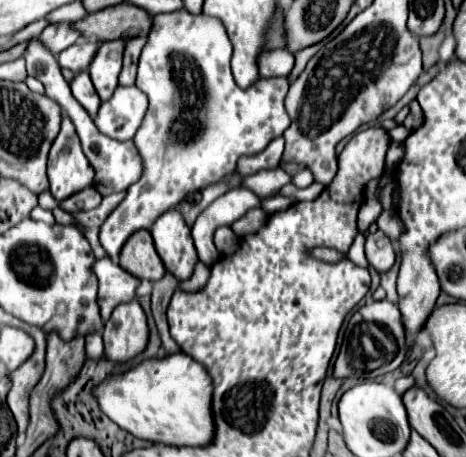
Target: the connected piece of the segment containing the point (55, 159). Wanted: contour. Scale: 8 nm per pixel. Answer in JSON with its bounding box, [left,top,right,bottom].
[48,116,94,202]

